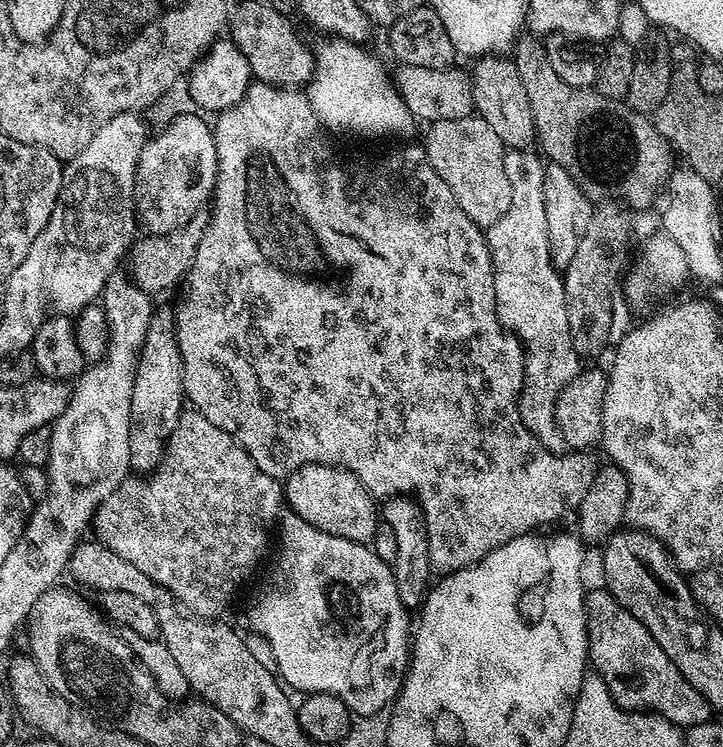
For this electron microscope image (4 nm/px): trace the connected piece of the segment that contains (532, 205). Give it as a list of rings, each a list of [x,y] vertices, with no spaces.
[[[516,160],[513,164],[511,161],[507,169],[508,181],[512,183],[510,210],[506,210],[506,214],[502,214],[502,218],[486,232],[488,250],[492,253],[496,314],[500,325],[524,345],[520,421],[548,452],[560,454],[566,445],[556,428],[556,399],[582,370],[582,357],[571,344],[563,279],[552,263],[544,206],[545,165],[536,160]]]

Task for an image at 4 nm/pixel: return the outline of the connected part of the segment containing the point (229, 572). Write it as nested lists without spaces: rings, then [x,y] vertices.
[[[184,410],[180,413],[180,420],[170,434],[167,444],[164,445],[163,456],[150,478],[152,481],[149,484],[129,483],[123,490],[112,492],[100,503],[100,507],[97,508],[90,521],[91,527],[93,529],[96,527],[95,539],[108,547],[114,554],[118,554],[138,566],[157,585],[167,588],[176,604],[183,606],[189,613],[199,617],[215,617],[231,602],[232,595],[240,588],[240,583],[251,578],[256,563],[263,558],[264,551],[268,548],[268,531],[271,528],[273,531],[274,522],[279,521],[282,515],[282,509],[280,509],[280,504],[282,508],[281,481],[270,478],[270,474],[262,474],[262,470],[258,470],[258,466],[254,466],[250,454],[237,442],[232,433],[214,426],[214,422],[210,422],[195,410]]]

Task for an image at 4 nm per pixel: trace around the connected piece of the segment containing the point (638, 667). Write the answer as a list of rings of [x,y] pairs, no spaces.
[[[607,590],[589,591],[584,602],[584,615],[588,619],[588,658],[587,663],[595,675],[601,676],[621,708],[636,710],[636,690],[642,690],[640,684],[648,684],[648,660],[650,660],[650,642],[654,638],[634,614],[630,614]]]

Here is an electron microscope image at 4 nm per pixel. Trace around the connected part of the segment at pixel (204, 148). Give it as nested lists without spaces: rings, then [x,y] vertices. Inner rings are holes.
[[[200,114],[198,116],[180,116],[165,132],[160,132],[156,137],[149,139],[145,143],[144,148],[140,152],[140,161],[136,164],[136,210],[138,220],[141,225],[148,227],[147,231],[152,234],[167,234],[173,232],[176,228],[182,228],[187,224],[188,219],[195,212],[201,211],[209,203],[210,197],[213,195],[216,186],[216,138],[213,129],[203,120],[205,117]]]

